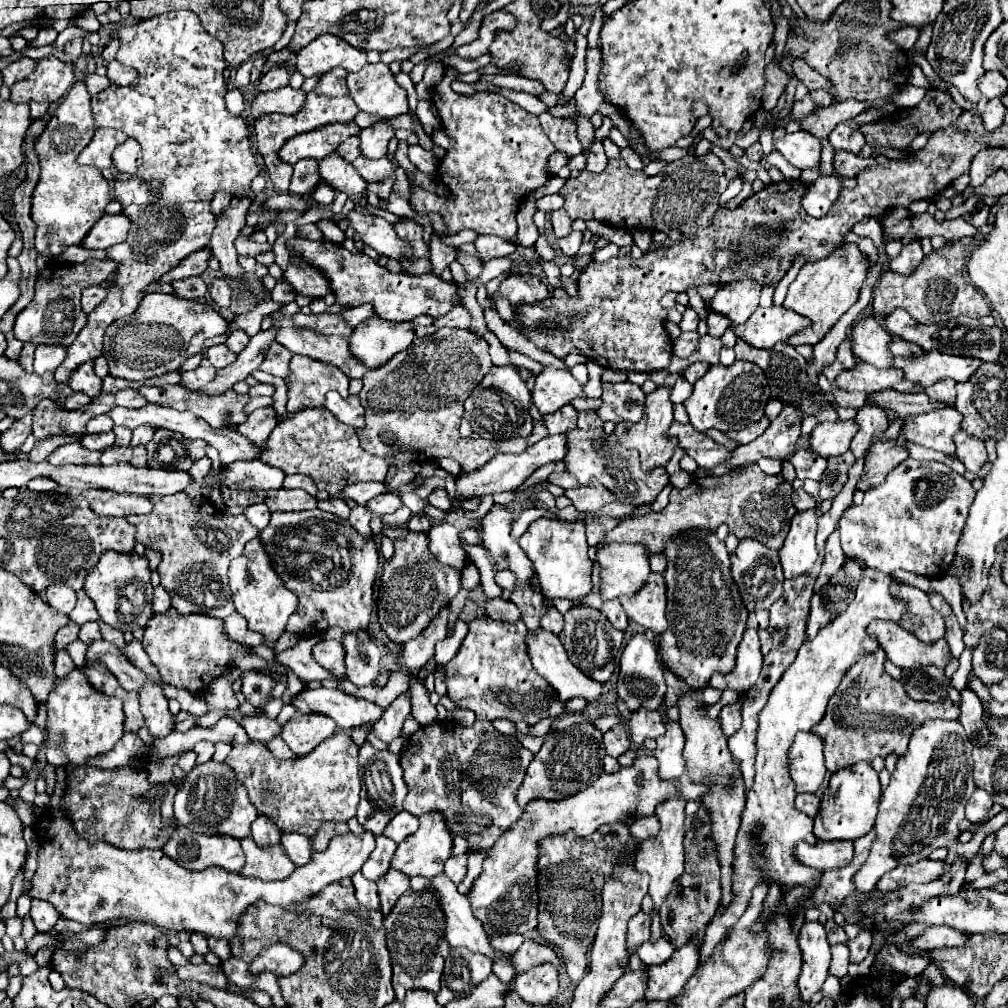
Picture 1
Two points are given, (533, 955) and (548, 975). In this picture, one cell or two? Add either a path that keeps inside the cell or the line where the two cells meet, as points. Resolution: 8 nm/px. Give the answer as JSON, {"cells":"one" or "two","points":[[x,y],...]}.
{"cells":"two","points":[[516,975],[523,974],[524,972],[530,970],[530,968],[533,968],[534,966],[538,966],[538,964],[546,962],[552,963],[560,971]]}

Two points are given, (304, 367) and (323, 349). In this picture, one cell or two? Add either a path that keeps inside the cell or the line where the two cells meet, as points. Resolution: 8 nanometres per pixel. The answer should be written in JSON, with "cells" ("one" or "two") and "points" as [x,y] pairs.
{"cells":"two","points":[[293,355],[302,355],[312,358],[313,361],[327,362],[329,365],[337,366],[337,369],[340,369],[341,373],[346,374],[349,379]]}

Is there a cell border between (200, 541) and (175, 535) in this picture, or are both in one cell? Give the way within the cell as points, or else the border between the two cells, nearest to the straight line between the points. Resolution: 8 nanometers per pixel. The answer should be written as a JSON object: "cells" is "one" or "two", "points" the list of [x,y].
{"cells":"one","points":[[187,534]]}

